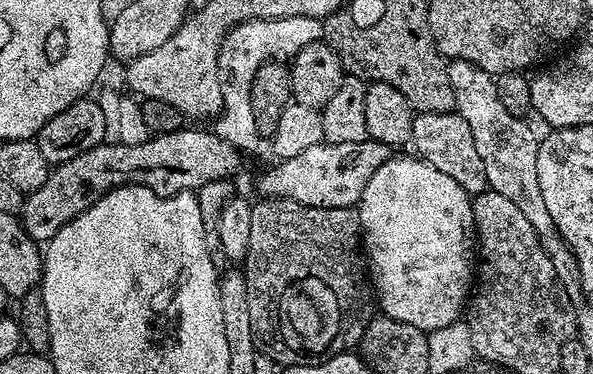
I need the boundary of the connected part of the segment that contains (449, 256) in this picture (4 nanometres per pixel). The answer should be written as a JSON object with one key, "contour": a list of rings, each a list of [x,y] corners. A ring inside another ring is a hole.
{"contour":[[[392,155],[376,169],[356,212],[381,312],[394,321],[429,331],[448,327],[468,305],[476,255],[472,197],[427,161],[408,155]]]}

